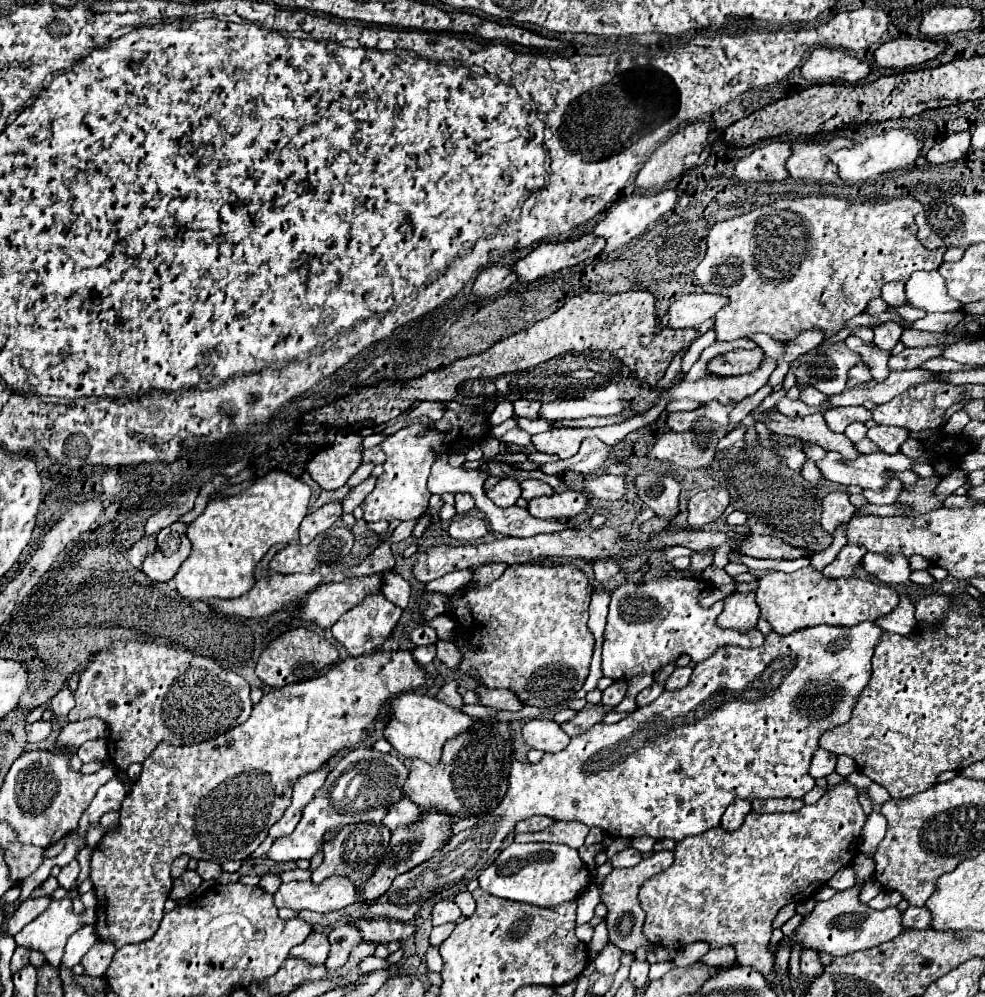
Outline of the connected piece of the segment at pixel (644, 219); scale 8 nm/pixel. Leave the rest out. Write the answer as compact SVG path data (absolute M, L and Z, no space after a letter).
M661 190L661 192L655 192L655 194L635 194L635 196L627 198L627 200L623 200L621 204L613 206L613 208L607 212L607 216L595 226L595 232L593 232L593 234L607 240L603 252L609 254L609 252L617 250L617 248L629 244L635 236L643 234L651 222L659 220L665 212L673 210L675 202L677 202L677 192L675 192L675 190Z

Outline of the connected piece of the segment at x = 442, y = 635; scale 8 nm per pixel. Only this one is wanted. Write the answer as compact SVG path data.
M437 616L431 622L423 622L423 624L433 626L437 630L439 640L453 640L453 620L449 616Z

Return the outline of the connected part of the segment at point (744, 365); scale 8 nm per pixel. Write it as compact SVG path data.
M753 348L753 350L731 350L725 354L715 356L709 362L709 372L721 374L721 376L739 376L739 374L749 374L761 368L765 358L763 348Z

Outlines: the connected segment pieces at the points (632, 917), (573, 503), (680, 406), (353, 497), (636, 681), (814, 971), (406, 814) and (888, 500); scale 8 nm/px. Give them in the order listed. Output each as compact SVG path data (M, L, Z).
M661 850L661 852L653 852L649 856L645 856L637 866L631 868L623 868L623 870L613 870L603 886L601 886L601 902L607 904L607 928L609 928L609 940L619 946L623 952L635 952L639 946L647 948L647 950L655 950L653 944L649 944L641 932L643 922L645 922L645 912L641 908L641 904L637 902L637 892L643 886L645 880L649 880L653 874L659 874L663 870L667 870L675 860L675 854L669 850Z
M567 490L555 496L541 496L537 500L529 502L529 514L535 518L573 518L581 512L585 512L589 504L589 496L585 492L575 492L575 490Z
M689 399L683 400L673 400L667 404L666 408L664 409L666 414L676 412L676 411L691 411L703 406L703 403L695 402Z
M367 478L365 482L361 482L359 486L355 486L355 488L351 488L349 490L349 494L343 498L343 512L353 512L365 498L367 498L367 494L371 492L375 488L375 478Z
M645 674L645 676L637 676L637 678L633 678L633 680L629 680L629 688L627 688L627 696L629 698L635 698L641 690L645 690L645 688L649 688L651 684L653 684L655 680L653 680L653 676L651 674Z
M803 950L803 954L801 954L801 972L809 980L815 980L815 978L823 976L823 970L825 970L825 966L821 964L819 954L811 952L811 950Z
M403 798L403 800L399 800L397 804L393 804L393 806L389 808L389 814L385 816L383 824L385 824L391 832L395 832L399 826L413 826L413 824L417 824L421 818L423 818L423 810L417 808L417 804L413 804L409 798Z
M893 478L889 481L888 487L885 492L873 492L873 490L863 490L863 496L867 498L869 504L895 504L899 494L901 494L902 482Z

